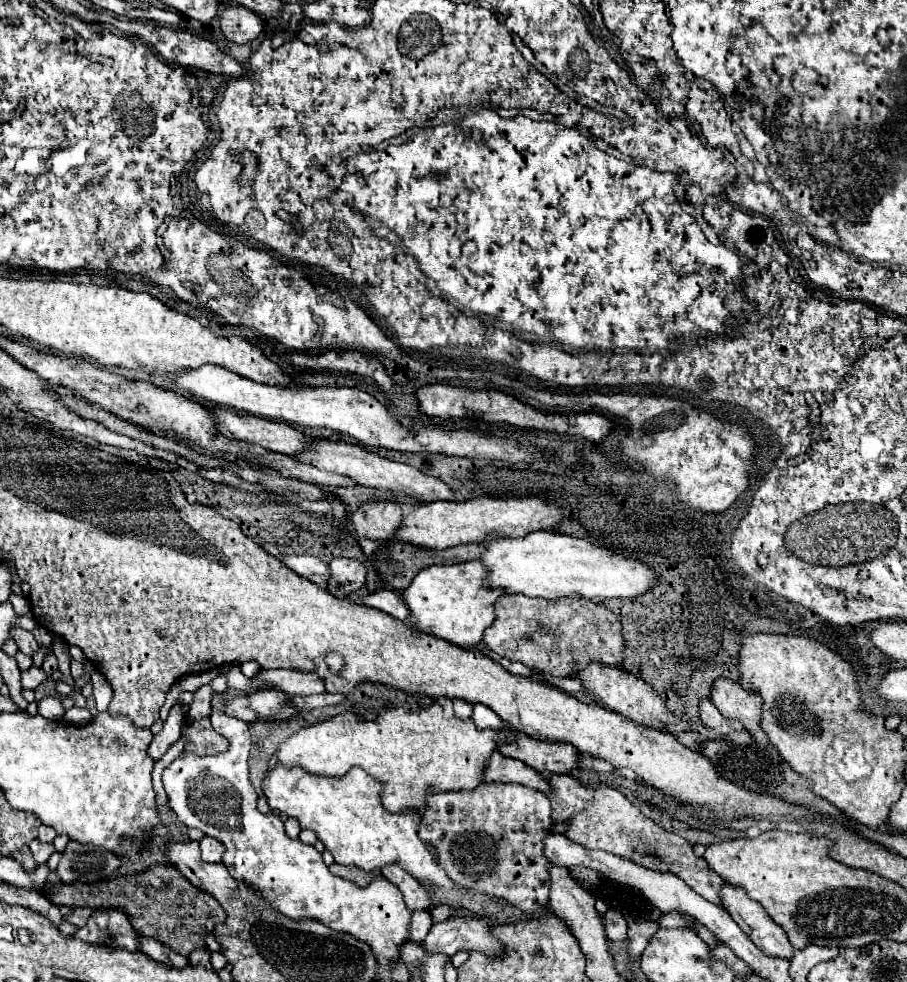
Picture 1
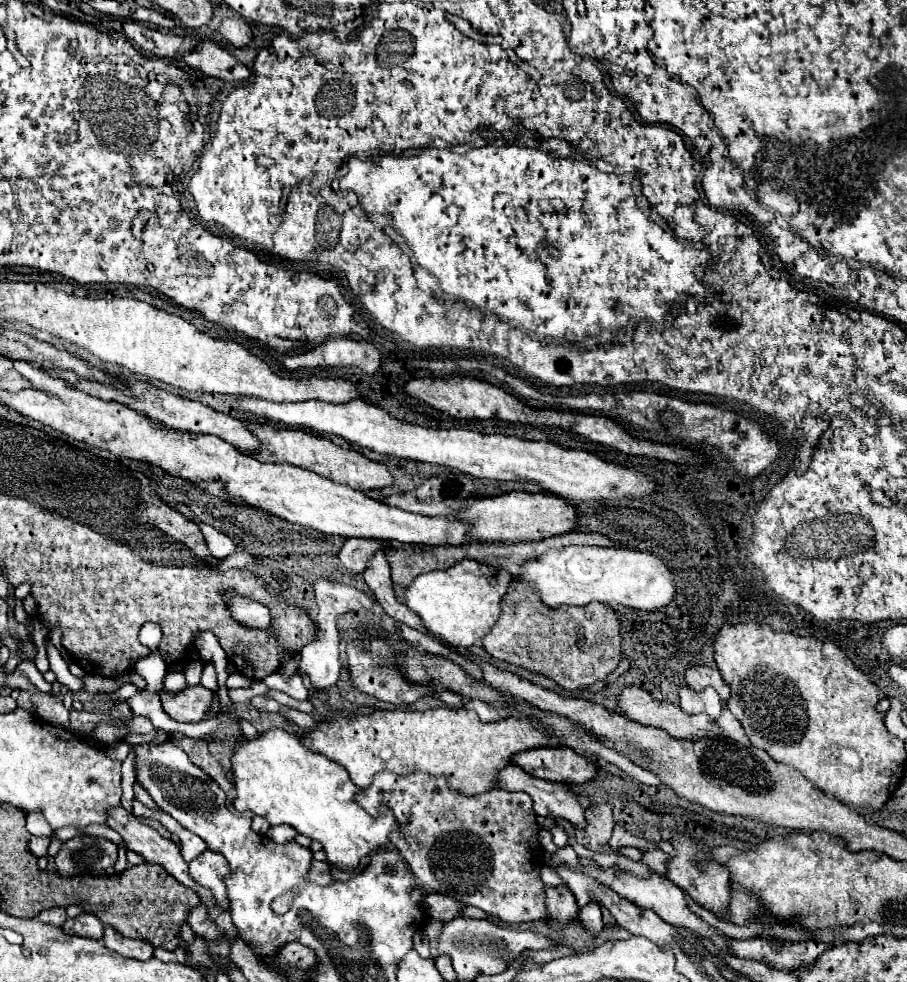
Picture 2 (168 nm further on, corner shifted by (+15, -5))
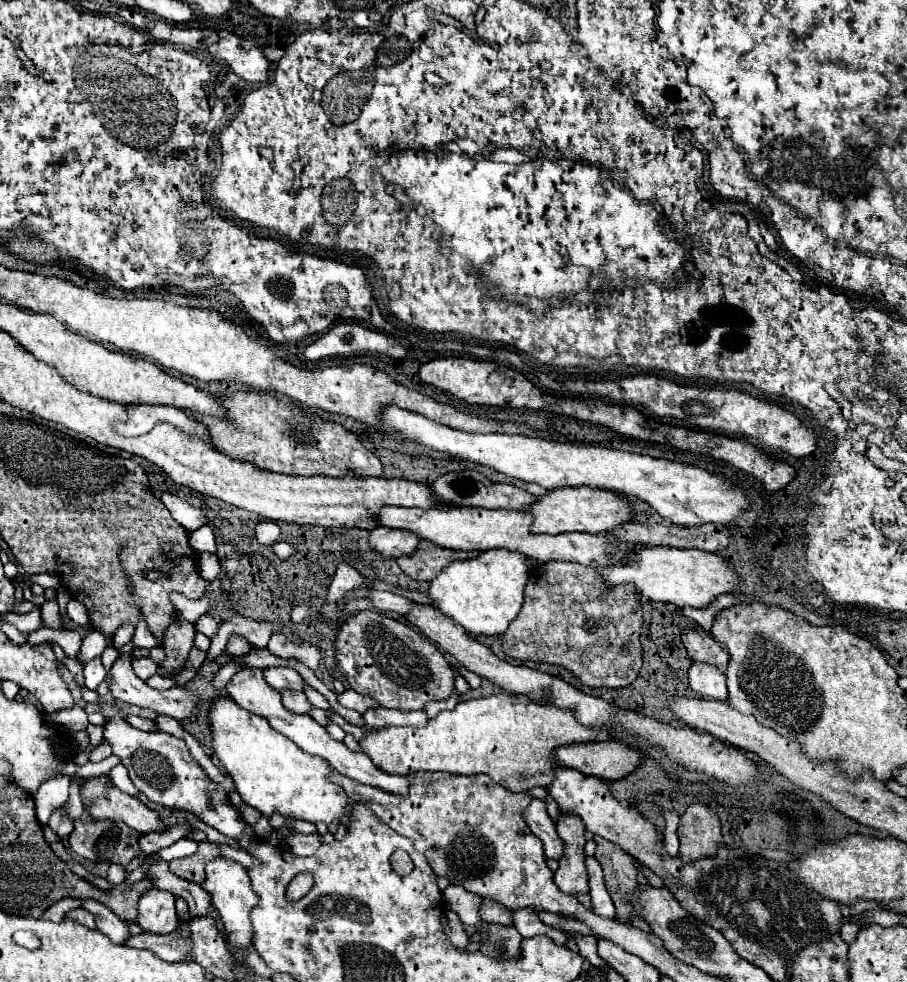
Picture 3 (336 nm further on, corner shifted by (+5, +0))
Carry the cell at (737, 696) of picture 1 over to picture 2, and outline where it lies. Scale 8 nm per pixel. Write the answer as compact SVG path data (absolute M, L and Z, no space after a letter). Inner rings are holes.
M688 666L686 668L686 684L694 690L702 690L704 686L712 686L720 694L722 702L726 702L728 694L730 694L730 688L724 682L724 678L716 666Z

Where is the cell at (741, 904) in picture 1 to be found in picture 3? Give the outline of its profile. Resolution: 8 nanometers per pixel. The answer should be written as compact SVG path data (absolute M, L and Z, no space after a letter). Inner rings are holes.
M700 803L690 805L680 817L678 839L682 863L696 863L704 857L714 857L716 851L724 847L720 819L710 807Z

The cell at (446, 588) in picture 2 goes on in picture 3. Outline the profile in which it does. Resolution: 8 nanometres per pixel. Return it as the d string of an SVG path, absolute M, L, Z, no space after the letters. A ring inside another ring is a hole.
M490 549L482 551L474 559L450 563L448 567L444 567L442 573L434 581L430 581L428 597L442 615L464 627L470 637L502 635L522 607L526 581L526 557L506 549Z

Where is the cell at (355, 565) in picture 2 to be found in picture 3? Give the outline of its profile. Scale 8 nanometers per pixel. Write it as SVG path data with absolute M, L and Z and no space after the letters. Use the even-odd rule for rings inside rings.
M388 527L372 529L368 541L374 553L378 553L382 559L408 555L420 543L420 539L414 539L414 535L410 535L410 531L394 531Z

